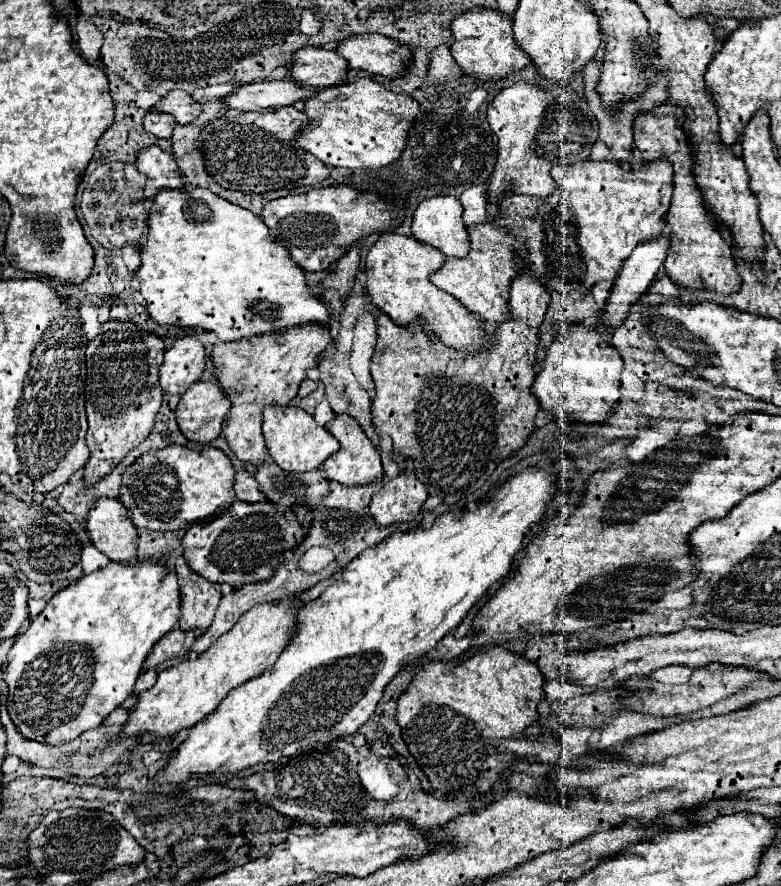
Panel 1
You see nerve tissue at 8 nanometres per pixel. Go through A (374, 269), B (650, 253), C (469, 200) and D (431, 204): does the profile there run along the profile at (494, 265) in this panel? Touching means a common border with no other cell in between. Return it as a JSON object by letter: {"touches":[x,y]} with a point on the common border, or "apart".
{"A":{"touches":[453,295]},"B":{"touches":[635,247]},"C":{"touches":[478,223]},"D":{"touches":[469,247]}}

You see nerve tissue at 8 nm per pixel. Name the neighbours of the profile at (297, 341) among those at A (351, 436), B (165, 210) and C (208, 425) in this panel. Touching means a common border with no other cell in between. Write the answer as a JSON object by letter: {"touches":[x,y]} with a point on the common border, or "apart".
{"A":"apart","B":{"touches":[272,331]},"C":{"touches":[227,399]}}

